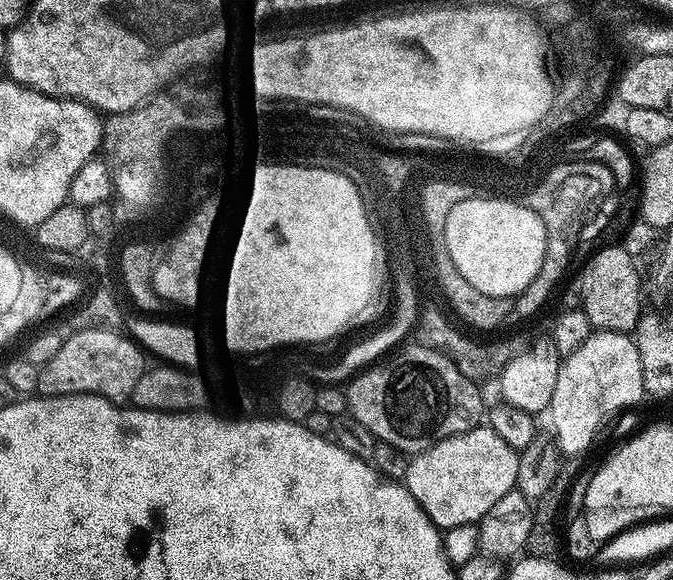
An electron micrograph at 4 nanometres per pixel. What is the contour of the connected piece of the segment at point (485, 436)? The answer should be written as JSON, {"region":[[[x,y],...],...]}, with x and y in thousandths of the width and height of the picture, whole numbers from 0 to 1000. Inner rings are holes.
{"region":[[[709,734],[695,745],[649,759],[632,779],[617,781],[606,795],[597,828],[648,909],[664,914],[718,897],[746,852],[767,841],[771,802],[768,774],[740,755],[731,738]]]}

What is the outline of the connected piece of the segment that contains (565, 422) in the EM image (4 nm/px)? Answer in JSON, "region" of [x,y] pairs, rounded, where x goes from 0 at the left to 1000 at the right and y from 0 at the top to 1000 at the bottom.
{"region":[[[881,571],[859,603],[837,616],[829,638],[829,659],[811,705],[826,743],[826,771],[840,788],[871,778],[902,717],[942,702],[958,683],[954,624],[944,584],[930,572]]]}

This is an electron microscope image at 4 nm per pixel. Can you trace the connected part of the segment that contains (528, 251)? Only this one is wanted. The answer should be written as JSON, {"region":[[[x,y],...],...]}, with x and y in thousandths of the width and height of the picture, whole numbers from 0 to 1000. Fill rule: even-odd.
{"region":[[[712,345],[709,352],[684,357],[672,378],[672,407],[681,452],[688,457],[684,471],[686,479],[716,507],[728,510],[765,514],[782,500],[788,486],[793,486],[813,431],[811,390],[805,390],[788,369],[776,369],[759,355],[740,355],[738,348],[727,345]]]}

